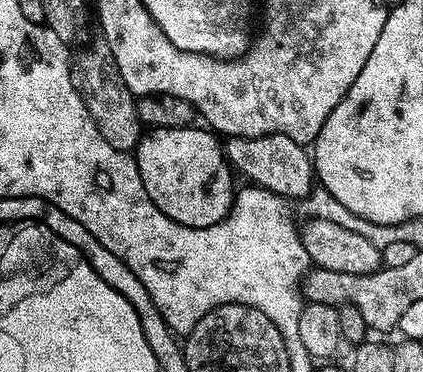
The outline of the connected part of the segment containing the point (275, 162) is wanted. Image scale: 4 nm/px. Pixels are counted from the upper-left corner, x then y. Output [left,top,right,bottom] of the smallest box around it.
[224,134,316,200]

